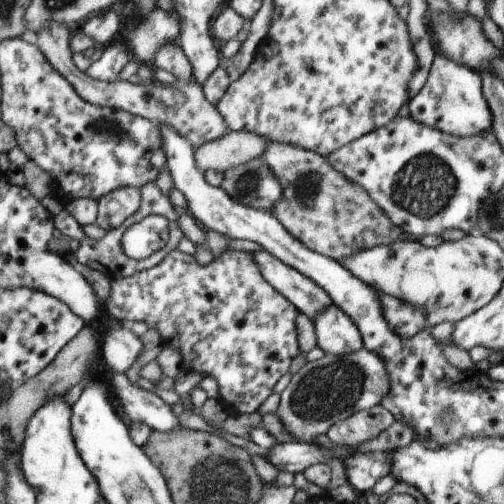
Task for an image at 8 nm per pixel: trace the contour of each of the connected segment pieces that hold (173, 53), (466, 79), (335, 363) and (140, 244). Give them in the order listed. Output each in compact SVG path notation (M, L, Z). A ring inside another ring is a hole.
M166 43L157 51L153 59L153 67L174 74L181 82L193 82L190 62L176 43Z
M434 45L433 50L435 51L434 61L426 83L416 96L408 100L405 114L422 125L456 137L492 131L492 114L482 93L479 74L468 66L443 55L438 45Z
M363 347L342 355L326 353L323 358L304 364L290 378L281 393L280 406L275 414L298 441L310 443L320 434L327 435L328 430L339 421L379 406L390 388L385 361L376 352Z
M150 215L130 226L121 239L121 248L132 259L145 259L164 248L169 240L169 221L161 215Z

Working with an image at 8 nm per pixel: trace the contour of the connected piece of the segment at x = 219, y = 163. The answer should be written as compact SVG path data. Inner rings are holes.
M228 130L226 135L195 150L195 164L202 174L208 170L224 173L261 157L266 146L266 138L255 133Z

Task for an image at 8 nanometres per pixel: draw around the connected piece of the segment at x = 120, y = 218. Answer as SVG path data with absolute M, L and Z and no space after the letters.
M121 187L97 201L97 226L104 231L120 227L141 206L138 187Z

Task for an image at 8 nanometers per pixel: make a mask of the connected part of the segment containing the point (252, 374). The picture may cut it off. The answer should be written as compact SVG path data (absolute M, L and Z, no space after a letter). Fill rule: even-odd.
M178 249L172 252L169 256L164 258L156 267L149 270L138 272L136 275L130 276L126 279L119 279L112 281L112 289L110 290L110 297L105 300L108 316L125 323L139 321L144 322L149 329L155 329L160 332L162 341L165 343L174 342L174 347L181 352L183 359L183 371L190 372L192 370L202 372L204 377L212 377L220 386L220 399L224 399L226 404L230 404L232 408L236 408L236 412L243 414L257 413L259 408L266 399L275 391L275 385L278 380L289 372L292 360L300 354L297 331L295 326L295 319L299 312L282 294L279 294L268 280L261 274L260 268L253 262L252 254L243 251L226 251L223 250L219 258L213 260L208 265L200 265L195 259L194 255L187 255L180 252ZM200 348L206 348L206 358L196 358L196 354L200 352Z

